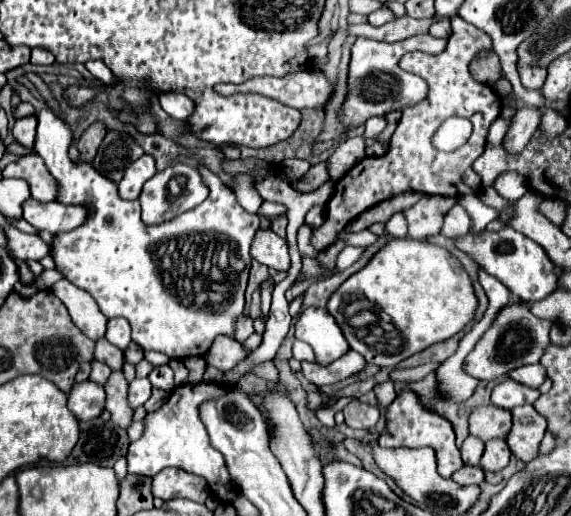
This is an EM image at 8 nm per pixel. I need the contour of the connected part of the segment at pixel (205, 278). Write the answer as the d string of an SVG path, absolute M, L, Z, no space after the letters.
M48 106L38 112L38 128L34 150L44 158L50 174L58 180L62 194L58 200L64 204L84 204L90 210L90 218L78 230L66 234L56 234L50 254L54 256L56 268L78 288L92 294L98 302L100 312L106 318L124 316L132 326L132 340L144 350L172 352L170 348L186 346L210 346L218 334L232 336L234 318L244 314L244 290L250 270L250 244L260 226L256 214L246 212L238 202L234 192L204 164L198 166L198 172L210 190L208 198L194 210L180 214L178 218L148 226L140 218L138 200L122 200L118 186L102 176L92 162L74 162L68 156L72 144L72 128Z

